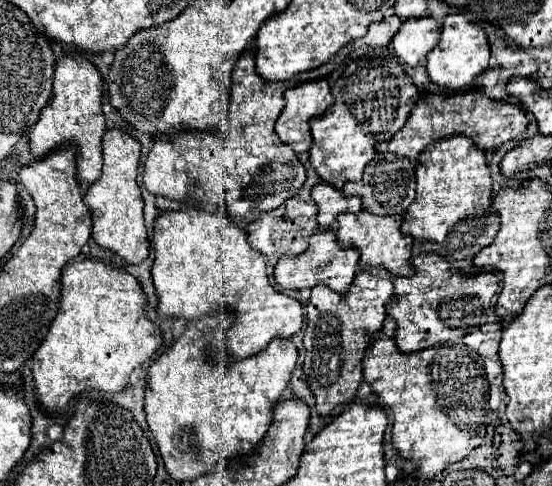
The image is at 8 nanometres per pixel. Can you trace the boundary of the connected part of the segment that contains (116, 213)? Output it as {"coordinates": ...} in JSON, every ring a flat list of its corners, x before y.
{"coordinates":[[113,127,103,135,103,173,89,185,85,193,85,203,93,215,93,239,97,245,115,251,127,263,141,263,149,253,147,229,143,223,143,197,137,187,137,167,139,167,141,145,135,137]]}

